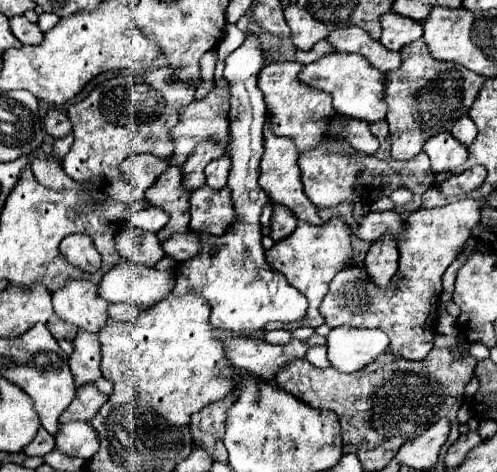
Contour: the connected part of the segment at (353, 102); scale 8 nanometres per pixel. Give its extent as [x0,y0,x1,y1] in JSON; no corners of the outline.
[299,52,385,122]

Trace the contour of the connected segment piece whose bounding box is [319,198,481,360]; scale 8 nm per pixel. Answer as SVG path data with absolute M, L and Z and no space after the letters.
M457 200L441 208L419 208L411 212L405 218L405 232L397 238L399 244L399 270L391 278L387 288L379 288L371 284L371 278L367 276L363 266L351 264L345 270L339 270L335 278L329 284L329 292L325 294L319 310L327 322L329 328L337 328L341 324L349 326L361 326L361 328L379 328L389 336L389 348L387 352L407 358L407 360L421 360L427 356L427 352L433 348L435 338L435 324L437 324L437 306L439 306L439 294L441 294L441 276L449 268L449 264L455 260L455 256L465 246L469 232L477 226L477 220L481 216L481 204L477 200Z

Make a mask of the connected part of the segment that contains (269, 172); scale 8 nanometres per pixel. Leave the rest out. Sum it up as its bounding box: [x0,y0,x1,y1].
[259,120,325,224]

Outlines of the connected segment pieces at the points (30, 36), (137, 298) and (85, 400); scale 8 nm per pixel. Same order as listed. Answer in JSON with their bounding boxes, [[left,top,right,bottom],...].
[[9,16,43,44],[99,260,173,308],[59,384,107,422]]

